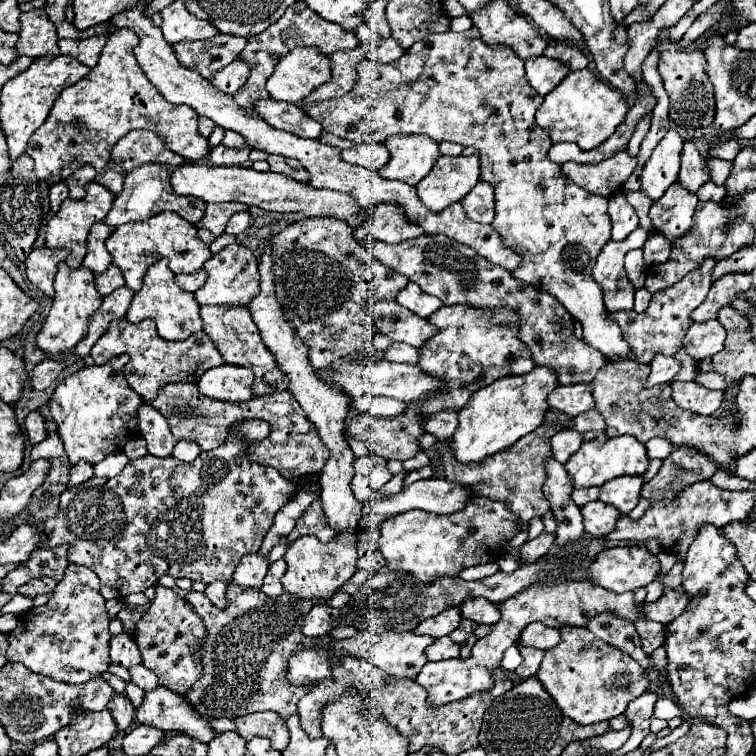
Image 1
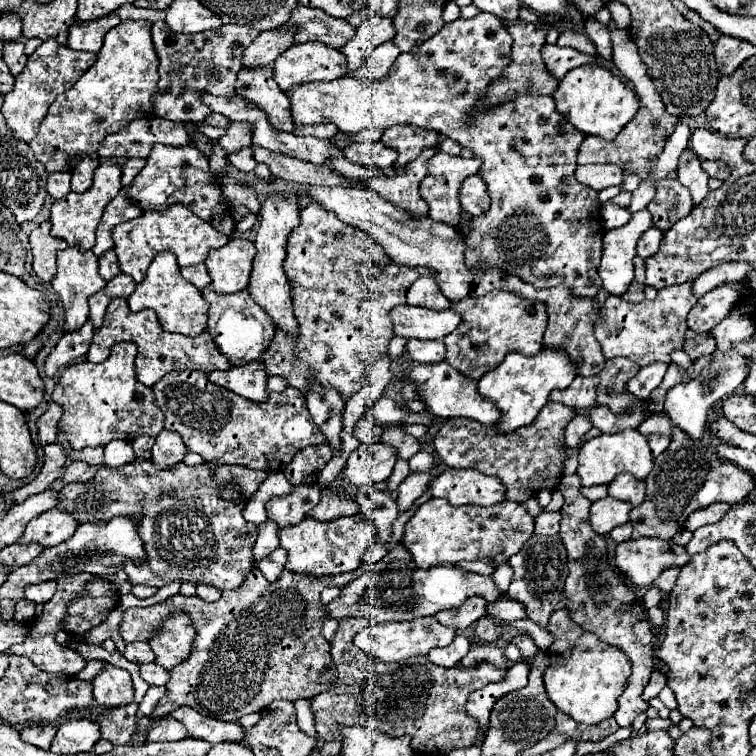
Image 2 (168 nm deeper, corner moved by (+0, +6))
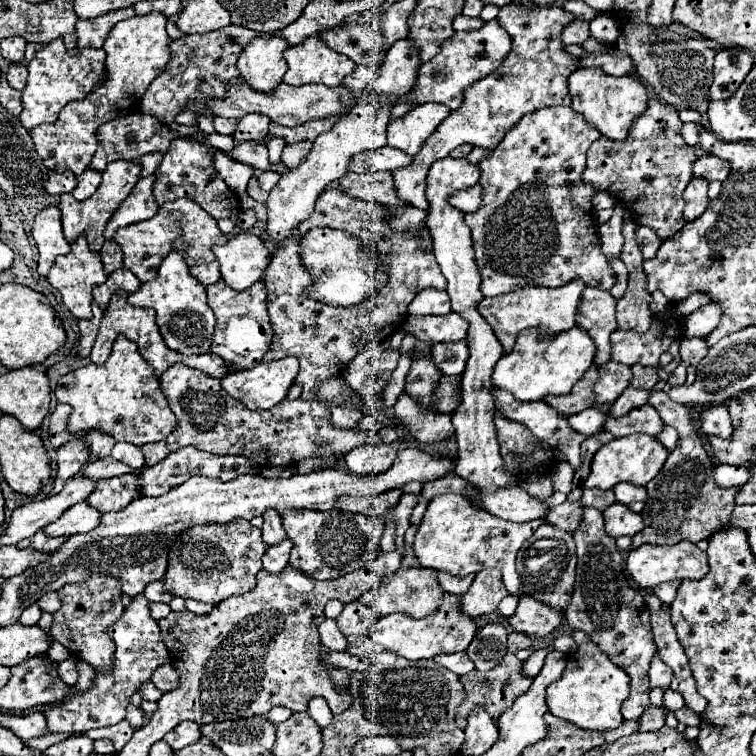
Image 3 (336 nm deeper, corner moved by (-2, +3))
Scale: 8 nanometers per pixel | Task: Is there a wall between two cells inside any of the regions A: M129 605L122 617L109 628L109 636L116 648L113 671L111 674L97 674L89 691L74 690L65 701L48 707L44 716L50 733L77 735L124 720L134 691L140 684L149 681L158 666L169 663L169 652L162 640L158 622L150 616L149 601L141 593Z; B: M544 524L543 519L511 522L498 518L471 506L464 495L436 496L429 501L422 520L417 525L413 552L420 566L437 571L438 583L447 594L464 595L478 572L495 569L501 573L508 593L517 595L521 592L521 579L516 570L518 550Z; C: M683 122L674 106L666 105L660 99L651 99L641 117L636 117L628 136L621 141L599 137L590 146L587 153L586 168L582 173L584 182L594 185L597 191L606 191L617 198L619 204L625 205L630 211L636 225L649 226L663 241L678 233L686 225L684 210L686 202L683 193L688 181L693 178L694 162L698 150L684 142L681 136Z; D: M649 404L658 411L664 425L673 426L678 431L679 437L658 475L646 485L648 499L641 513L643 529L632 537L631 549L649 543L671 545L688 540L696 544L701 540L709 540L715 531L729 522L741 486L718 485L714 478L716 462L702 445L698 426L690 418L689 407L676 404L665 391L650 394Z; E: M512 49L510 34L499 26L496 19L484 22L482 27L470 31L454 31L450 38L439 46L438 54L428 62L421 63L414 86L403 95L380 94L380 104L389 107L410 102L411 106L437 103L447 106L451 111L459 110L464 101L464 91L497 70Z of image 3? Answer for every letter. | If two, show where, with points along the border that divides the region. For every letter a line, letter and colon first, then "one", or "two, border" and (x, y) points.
A: one
B: two, border (437, 571), (442, 570), (455, 575), (475, 574)
C: one
D: one
E: one

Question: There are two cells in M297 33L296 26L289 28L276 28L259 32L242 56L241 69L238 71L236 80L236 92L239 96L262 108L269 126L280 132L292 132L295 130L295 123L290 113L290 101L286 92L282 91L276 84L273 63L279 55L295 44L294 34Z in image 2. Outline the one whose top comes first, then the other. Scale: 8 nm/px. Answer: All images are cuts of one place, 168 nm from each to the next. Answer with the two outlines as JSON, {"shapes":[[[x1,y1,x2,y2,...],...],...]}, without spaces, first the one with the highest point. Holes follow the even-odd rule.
{"shapes":[[[281,26,276,30,259,32,244,50,241,66,246,68,273,66,276,58,295,44,295,33,297,33,296,26,289,28]],[[273,66,243,67,238,71,236,92,262,108,269,126,280,132,292,132,295,123,290,113,286,92,276,84]]]}

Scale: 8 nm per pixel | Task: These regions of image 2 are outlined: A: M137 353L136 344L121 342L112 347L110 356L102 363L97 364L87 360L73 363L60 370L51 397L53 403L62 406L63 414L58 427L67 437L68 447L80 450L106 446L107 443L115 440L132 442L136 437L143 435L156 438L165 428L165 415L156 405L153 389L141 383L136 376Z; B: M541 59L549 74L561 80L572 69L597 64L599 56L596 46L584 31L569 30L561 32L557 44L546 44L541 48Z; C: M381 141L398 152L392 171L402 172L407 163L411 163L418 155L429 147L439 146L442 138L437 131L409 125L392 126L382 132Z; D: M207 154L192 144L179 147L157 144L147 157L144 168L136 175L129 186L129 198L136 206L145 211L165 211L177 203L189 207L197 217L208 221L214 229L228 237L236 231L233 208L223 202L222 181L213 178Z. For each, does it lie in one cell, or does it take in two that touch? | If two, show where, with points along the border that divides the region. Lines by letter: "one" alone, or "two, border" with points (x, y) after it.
A: one
B: two, border (557, 44), (560, 46), (570, 46), (584, 53), (596, 54)
C: one
D: one

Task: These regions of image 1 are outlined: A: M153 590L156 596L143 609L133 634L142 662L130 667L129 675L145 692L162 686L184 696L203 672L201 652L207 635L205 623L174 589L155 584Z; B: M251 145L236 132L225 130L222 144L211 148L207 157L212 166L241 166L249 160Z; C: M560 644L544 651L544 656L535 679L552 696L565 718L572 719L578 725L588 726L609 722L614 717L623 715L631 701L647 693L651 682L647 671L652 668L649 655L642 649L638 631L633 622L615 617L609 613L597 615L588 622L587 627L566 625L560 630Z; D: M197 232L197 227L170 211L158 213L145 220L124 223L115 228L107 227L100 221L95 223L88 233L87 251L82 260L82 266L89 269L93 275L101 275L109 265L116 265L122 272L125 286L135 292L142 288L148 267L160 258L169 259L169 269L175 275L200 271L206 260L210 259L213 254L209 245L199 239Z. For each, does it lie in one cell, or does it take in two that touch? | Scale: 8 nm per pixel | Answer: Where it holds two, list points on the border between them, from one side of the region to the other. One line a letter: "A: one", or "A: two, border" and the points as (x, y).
A: two, border (141, 664), (146, 666), (155, 675), (159, 685)
B: two, border (222, 144), (231, 147), (246, 147), (249, 150)
C: two, border (586, 628), (600, 639), (627, 653), (647, 670)
D: two, border (114, 228), (104, 241), (104, 246), (112, 259), (112, 263)

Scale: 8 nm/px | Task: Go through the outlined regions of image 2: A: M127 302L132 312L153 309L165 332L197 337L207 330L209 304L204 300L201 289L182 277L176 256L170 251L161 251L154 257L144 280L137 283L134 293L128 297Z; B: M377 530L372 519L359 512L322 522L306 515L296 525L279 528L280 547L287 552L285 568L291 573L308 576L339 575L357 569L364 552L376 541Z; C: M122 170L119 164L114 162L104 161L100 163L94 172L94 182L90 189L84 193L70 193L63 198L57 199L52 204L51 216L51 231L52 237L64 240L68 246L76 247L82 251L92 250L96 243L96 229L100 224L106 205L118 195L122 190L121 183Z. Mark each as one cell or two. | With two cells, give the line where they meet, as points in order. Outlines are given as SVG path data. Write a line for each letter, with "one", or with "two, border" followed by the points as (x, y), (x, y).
A: one
B: one
C: one

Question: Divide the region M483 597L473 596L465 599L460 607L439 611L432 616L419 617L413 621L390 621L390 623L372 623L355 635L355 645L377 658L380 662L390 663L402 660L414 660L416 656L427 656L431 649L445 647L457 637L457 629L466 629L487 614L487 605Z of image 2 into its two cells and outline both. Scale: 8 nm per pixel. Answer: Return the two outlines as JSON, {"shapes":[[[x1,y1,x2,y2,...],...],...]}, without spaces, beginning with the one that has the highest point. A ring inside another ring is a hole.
{"shapes":[[[473,596,465,599,460,607,439,611,435,616,441,625,462,630,487,614,488,603,483,597]],[[426,616,413,621,390,621,390,623,372,623,355,635,355,645,377,658,380,662,390,663,402,660,414,660,416,656,427,656,431,649,445,647,457,637,457,629,441,625,436,616]]]}

